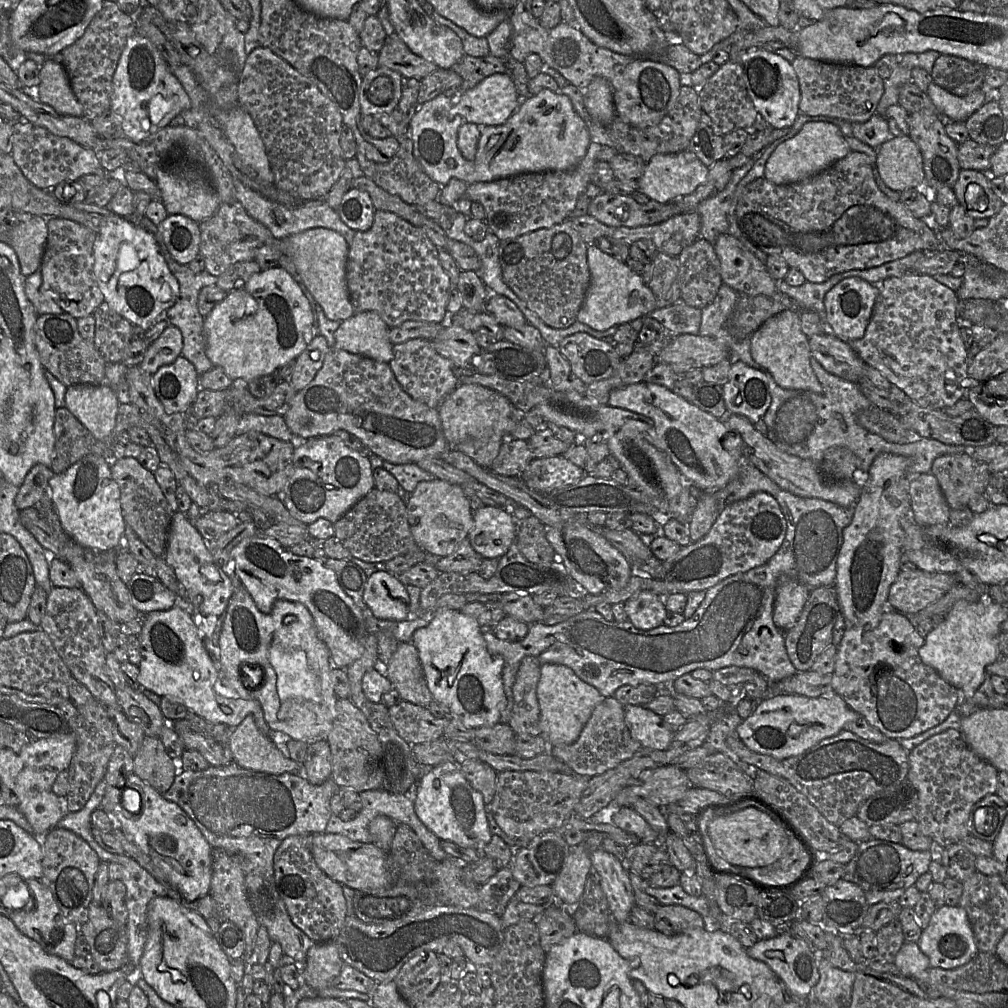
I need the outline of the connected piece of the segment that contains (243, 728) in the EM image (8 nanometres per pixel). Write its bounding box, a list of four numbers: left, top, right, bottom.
[227,715,303,775]

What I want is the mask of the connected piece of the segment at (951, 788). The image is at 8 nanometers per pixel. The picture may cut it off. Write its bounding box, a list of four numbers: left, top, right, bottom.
[906,729,998,850]

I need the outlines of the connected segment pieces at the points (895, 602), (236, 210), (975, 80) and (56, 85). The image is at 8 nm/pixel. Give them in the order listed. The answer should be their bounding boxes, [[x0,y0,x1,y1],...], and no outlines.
[[888,569,959,615],[199,200,272,278],[930,54,984,96],[35,59,83,116]]

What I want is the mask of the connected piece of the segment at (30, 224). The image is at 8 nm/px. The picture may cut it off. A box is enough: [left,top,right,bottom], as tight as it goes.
[7,216,48,276]

